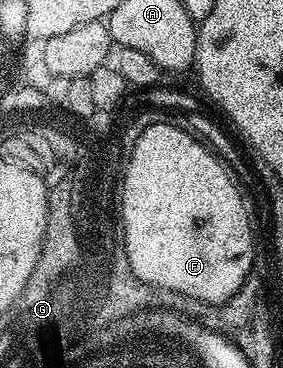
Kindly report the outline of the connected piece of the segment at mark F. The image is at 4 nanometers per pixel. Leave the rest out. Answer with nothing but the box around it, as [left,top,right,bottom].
[123,123,255,299]

